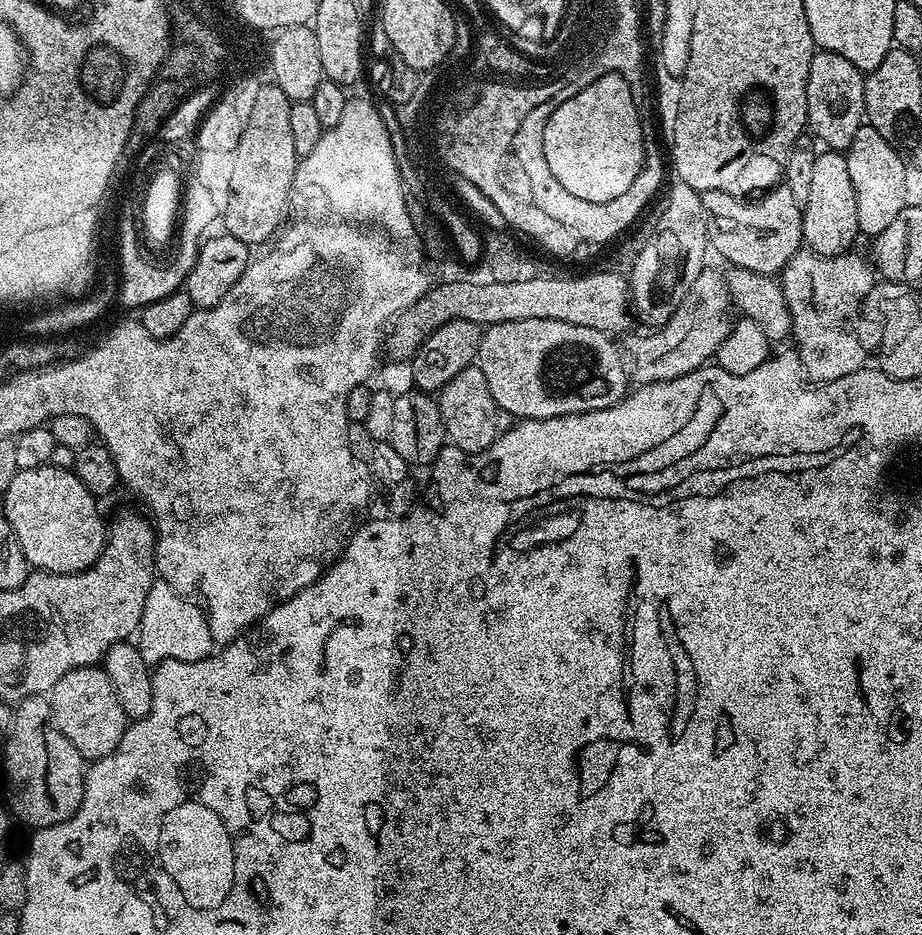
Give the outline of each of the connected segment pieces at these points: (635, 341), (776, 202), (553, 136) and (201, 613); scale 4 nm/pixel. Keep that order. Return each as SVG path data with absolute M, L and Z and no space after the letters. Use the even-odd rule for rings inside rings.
M705 266L698 278L694 278L694 286L690 286L678 310L674 310L665 324L655 330L645 331L648 332L645 336L629 335L629 340L623 341L622 351L631 379L637 385L666 382L705 367L732 330L734 320L728 317L728 311L733 311L733 308L725 273L712 266Z
M777 186L759 198L741 198L722 190L706 190L700 193L700 201L708 219L711 251L729 260L727 263L731 267L775 277L784 271L786 262L790 262L802 247L802 205L787 186Z
M616 78L597 79L587 88L582 89L579 95L570 97L564 104L559 104L556 107L556 112L550 114L548 121L544 123L542 135L544 137L546 162L550 162L550 170L553 172L554 178L558 178L558 182L562 182L562 186L566 186L566 190L570 190L570 194L576 195L577 198L586 198L590 202L610 202L614 198L618 198L618 194L626 194L626 186L634 182L636 173L644 162L643 132L638 127L636 108L630 102L628 88L622 86L621 81Z
M157 578L146 594L146 606L142 606L142 618L138 629L138 647L142 658L149 666L155 666L163 660L181 660L194 663L213 655L214 641L205 609L195 599L185 598L175 588Z

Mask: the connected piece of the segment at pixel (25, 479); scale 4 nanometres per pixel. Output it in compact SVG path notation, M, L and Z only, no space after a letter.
M55 463L44 464L34 470L20 469L14 474L14 482L2 494L2 502L6 506L6 518L10 518L10 526L20 543L24 559L33 569L42 572L84 572L104 551L106 539L106 520L100 517L97 497L82 486L75 471L56 468Z

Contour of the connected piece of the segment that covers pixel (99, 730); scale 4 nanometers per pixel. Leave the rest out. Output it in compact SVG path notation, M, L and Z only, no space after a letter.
M100 666L75 668L62 674L62 678L58 678L52 687L50 703L53 725L66 738L70 738L80 755L89 761L101 760L103 756L111 754L130 723L129 717L122 710L122 702L118 702L118 694L108 673Z

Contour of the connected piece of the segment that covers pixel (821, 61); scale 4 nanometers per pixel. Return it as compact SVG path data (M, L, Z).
M813 51L806 82L808 128L825 149L847 150L850 142L854 142L854 134L858 134L861 124L865 123L864 78L865 73L858 71L854 62L846 62L842 54Z

